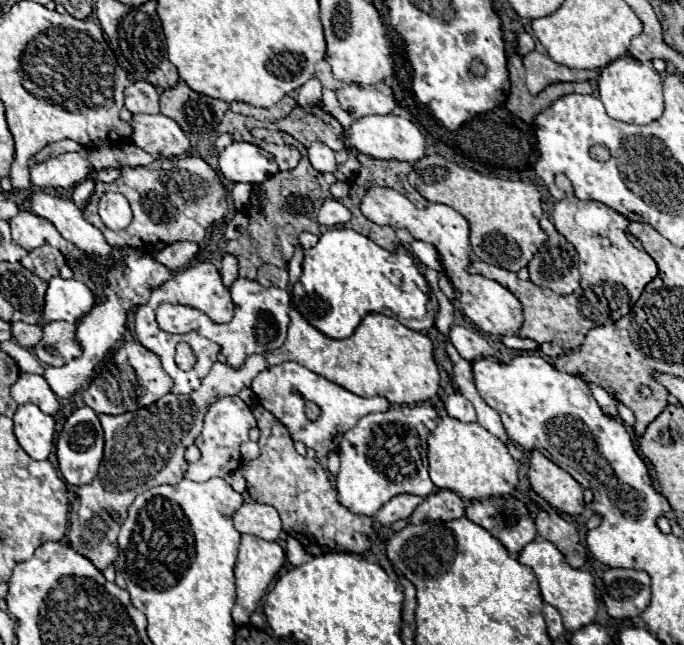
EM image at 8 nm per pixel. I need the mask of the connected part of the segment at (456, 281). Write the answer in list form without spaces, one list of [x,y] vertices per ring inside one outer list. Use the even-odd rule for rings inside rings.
[[[371,188],[361,202],[361,212],[375,224],[405,228],[411,232],[415,240],[423,240],[433,244],[439,252],[443,272],[455,288],[455,296],[461,304],[463,314],[485,334],[493,336],[513,336],[521,330],[523,324],[523,308],[521,302],[501,284],[481,276],[471,274],[467,268],[471,264],[471,242],[469,242],[469,222],[451,206],[445,204],[429,204],[427,208],[415,208],[403,194],[391,188]]]

